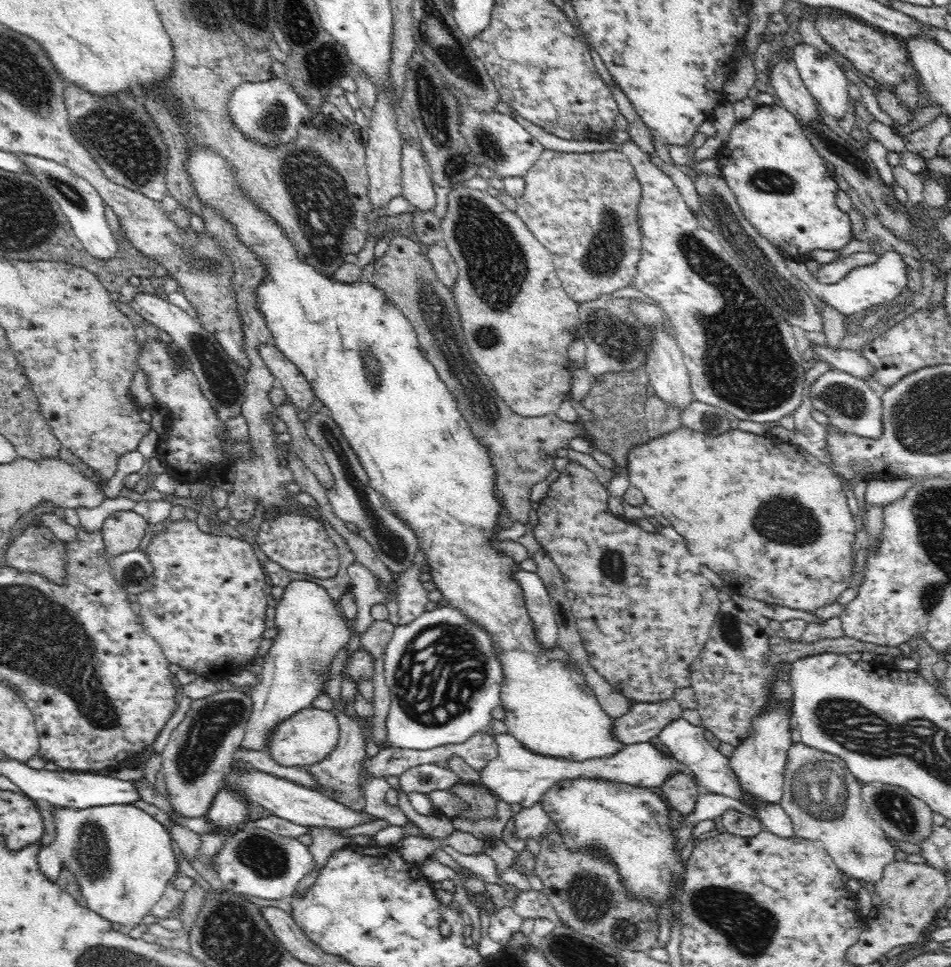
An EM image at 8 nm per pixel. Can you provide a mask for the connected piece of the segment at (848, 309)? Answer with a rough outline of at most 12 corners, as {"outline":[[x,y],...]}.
{"outline":[[895,250],[856,267],[839,283],[818,282],[784,256],[809,294],[844,318],[860,320],[908,290]]}

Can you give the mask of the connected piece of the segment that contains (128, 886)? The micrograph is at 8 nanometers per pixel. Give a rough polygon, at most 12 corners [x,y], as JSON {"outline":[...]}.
{"outline":[[129,805],[56,807],[39,866],[134,935],[178,876],[166,827]]}

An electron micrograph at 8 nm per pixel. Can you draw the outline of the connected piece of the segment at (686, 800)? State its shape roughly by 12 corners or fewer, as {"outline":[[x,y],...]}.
{"outline":[[674,773],[661,787],[670,808],[694,811],[699,786]]}

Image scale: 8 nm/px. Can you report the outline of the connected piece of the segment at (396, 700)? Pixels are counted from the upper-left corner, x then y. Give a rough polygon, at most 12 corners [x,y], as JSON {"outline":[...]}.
{"outline":[[452,606],[397,625],[389,744],[490,736],[507,672]]}

